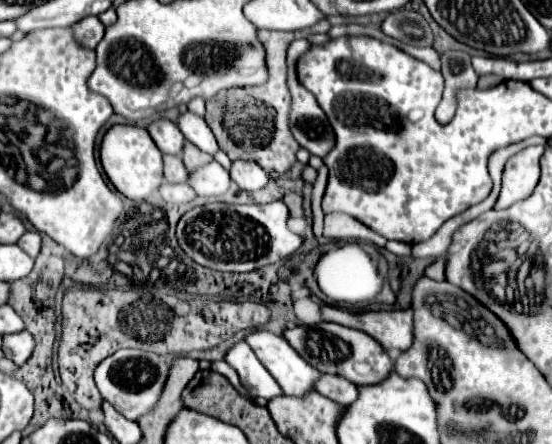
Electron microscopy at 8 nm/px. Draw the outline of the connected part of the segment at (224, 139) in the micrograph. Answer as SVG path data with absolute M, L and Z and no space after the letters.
M321 19L313 27L299 29L299 31L257 31L257 39L265 49L265 67L269 79L263 85L251 87L235 87L219 91L215 97L207 101L205 121L211 127L221 151L229 155L231 161L245 159L259 163L267 173L285 173L297 159L295 151L299 143L291 137L289 131L289 103L291 95L287 93L287 65L285 65L285 51L293 39L307 37L311 33L327 33L329 21Z

